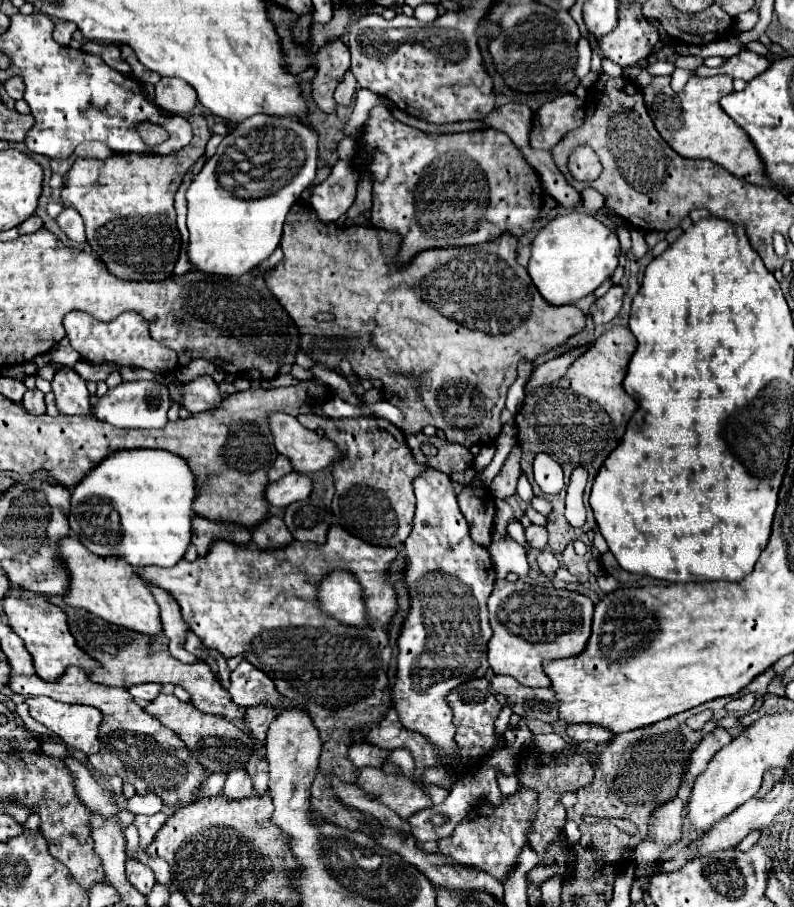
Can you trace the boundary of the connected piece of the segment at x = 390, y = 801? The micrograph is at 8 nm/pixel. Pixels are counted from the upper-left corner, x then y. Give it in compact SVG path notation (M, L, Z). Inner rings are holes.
M363 767L357 771L357 779L361 779L361 783L355 783L359 789L387 805L401 819L409 819L413 813L431 807L429 797L413 781L385 773L381 767Z

